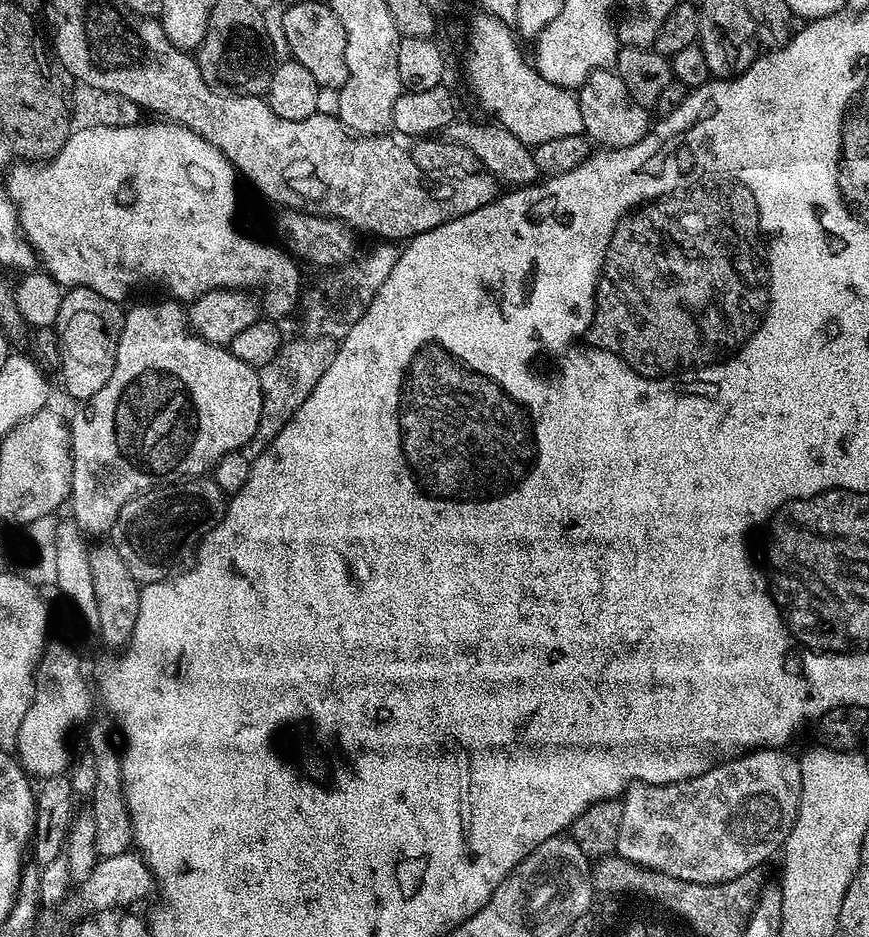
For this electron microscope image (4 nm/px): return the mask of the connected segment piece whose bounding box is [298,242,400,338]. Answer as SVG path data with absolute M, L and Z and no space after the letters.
M380 242L377 248L369 252L361 251L353 256L350 262L340 265L339 268L327 269L312 284L312 289L303 293L299 301L299 311L304 311L304 329L309 336L331 336L343 338L349 330L362 318L362 314L374 302L374 294L382 290L382 282L390 278L390 270L398 262L400 252L392 242Z

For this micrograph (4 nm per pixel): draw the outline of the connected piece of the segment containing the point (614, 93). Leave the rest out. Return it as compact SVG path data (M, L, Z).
M599 68L586 78L586 82L578 89L578 99L582 118L580 119L583 131L588 140L603 146L608 150L630 150L640 143L650 130L648 124L649 109L638 106L634 98L630 98L630 90L626 90L626 82L614 71Z

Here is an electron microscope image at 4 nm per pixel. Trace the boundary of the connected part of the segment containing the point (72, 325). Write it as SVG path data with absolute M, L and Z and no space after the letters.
M70 288L63 293L61 298L61 305L58 306L58 316L54 325L55 340L58 345L58 361L60 360L60 376L64 379L64 388L76 400L84 400L84 402L91 401L94 394L98 394L98 390L102 390L102 386L106 386L106 382L110 382L110 374L114 374L114 362L118 354L118 342L122 334L122 326L124 325L125 309L121 307L117 301L106 298L102 294L98 294L89 288Z

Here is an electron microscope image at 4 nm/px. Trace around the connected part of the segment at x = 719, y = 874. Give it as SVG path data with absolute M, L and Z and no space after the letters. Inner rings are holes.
M761 748L747 754L741 754L731 760L725 760L717 768L706 770L706 774L682 782L674 782L673 784L642 784L637 782L629 784L622 796L622 826L618 830L616 852L622 858L640 864L644 868L652 868L655 872L665 872L686 882L721 884L727 880L733 880L742 874L746 874L751 868L760 868L763 865L763 860L770 859L775 852L777 855L783 849L798 814L801 786L800 760L797 757L792 757L788 750L777 750L775 748Z

